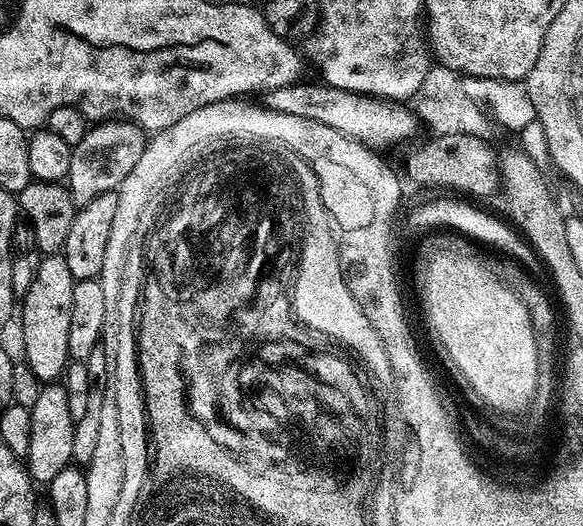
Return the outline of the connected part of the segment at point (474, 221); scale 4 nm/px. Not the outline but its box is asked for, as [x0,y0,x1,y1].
[405,196,542,274]

